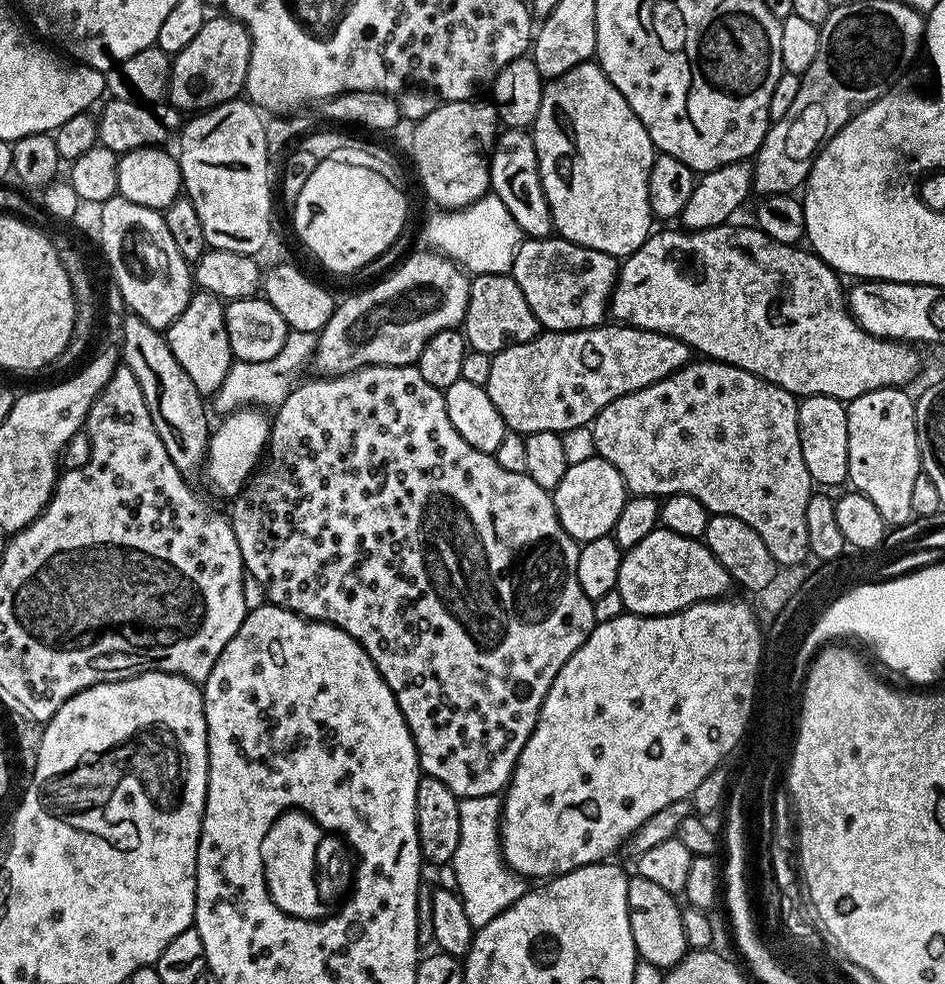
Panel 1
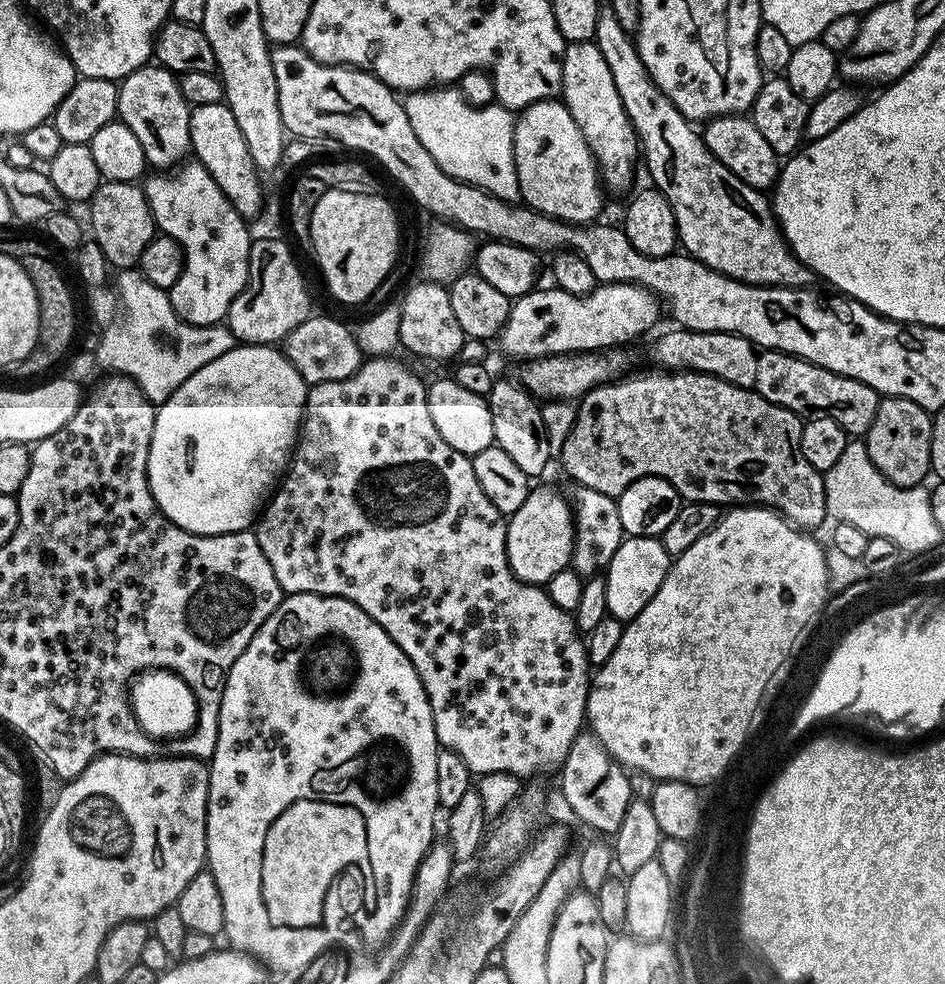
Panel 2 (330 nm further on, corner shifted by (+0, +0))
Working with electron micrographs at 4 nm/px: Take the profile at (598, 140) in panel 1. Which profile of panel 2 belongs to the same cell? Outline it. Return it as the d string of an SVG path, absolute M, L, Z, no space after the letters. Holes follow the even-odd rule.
M573 40L565 47L562 62L562 102L570 110L574 122L578 122L578 130L582 130L582 138L586 138L590 146L592 157L600 169L603 187L609 193L626 191L632 184L632 175L636 172L636 160L638 164L638 137L622 106L622 98L618 98L618 86L614 86L614 74L610 74L610 66L606 66L602 50L598 50L598 46L592 40Z

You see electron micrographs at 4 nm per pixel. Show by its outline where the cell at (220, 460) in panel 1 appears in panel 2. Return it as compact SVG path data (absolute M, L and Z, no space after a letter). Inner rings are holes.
M241 343L231 348L226 354L222 354L222 358L214 358L214 362L206 362L202 370L190 374L190 378L186 378L186 382L182 382L182 386L174 390L172 398L165 404L159 405L154 422L154 438L148 459L148 485L154 494L156 505L160 507L164 516L170 518L170 522L174 522L179 528L185 528L187 532L193 532L199 536L221 536L227 532L251 529L288 470L300 435L300 425L304 419L304 405L308 403L308 389L309 385L304 383L298 370L294 370L294 366L288 361L283 351L270 344Z

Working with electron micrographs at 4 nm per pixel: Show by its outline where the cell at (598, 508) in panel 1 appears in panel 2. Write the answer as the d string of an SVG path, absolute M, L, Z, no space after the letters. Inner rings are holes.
M533 487L528 493L526 502L518 506L506 520L506 558L510 562L510 570L522 582L547 586L550 578L562 569L569 567L572 562L574 538L576 537L576 522L572 514L572 506L567 495L564 496L556 488Z

